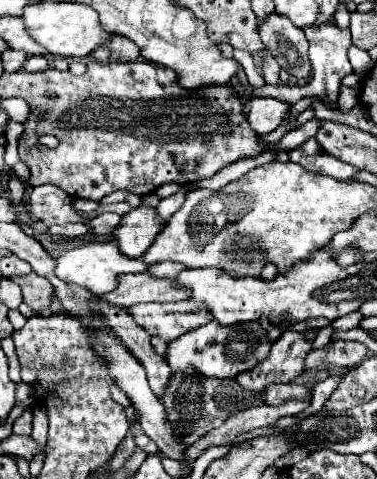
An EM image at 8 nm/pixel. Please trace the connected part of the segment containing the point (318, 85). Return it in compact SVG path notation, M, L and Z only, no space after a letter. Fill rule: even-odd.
M326 23L326 25L322 25L322 27L318 27L318 29L314 29L314 27L304 27L304 33L306 33L306 39L310 41L310 61L312 61L312 79L310 79L310 83L308 85L304 85L304 87L298 87L298 85L294 86L278 86L278 85L264 85L264 87L260 87L258 91L254 91L254 93L258 93L258 95L270 95L270 97L278 97L278 99L284 99L286 103L290 103L290 105L294 105L296 101L300 101L302 97L306 97L306 95L314 95L314 97L326 97L326 103L330 105L330 107L336 107L336 99L338 99L338 91L340 91L340 85L342 85L342 79L348 75L348 73L352 73L354 69L352 69L352 65L350 65L350 61L348 61L348 49L352 47L352 35L350 35L350 29L338 29L336 25L330 25L330 23Z

